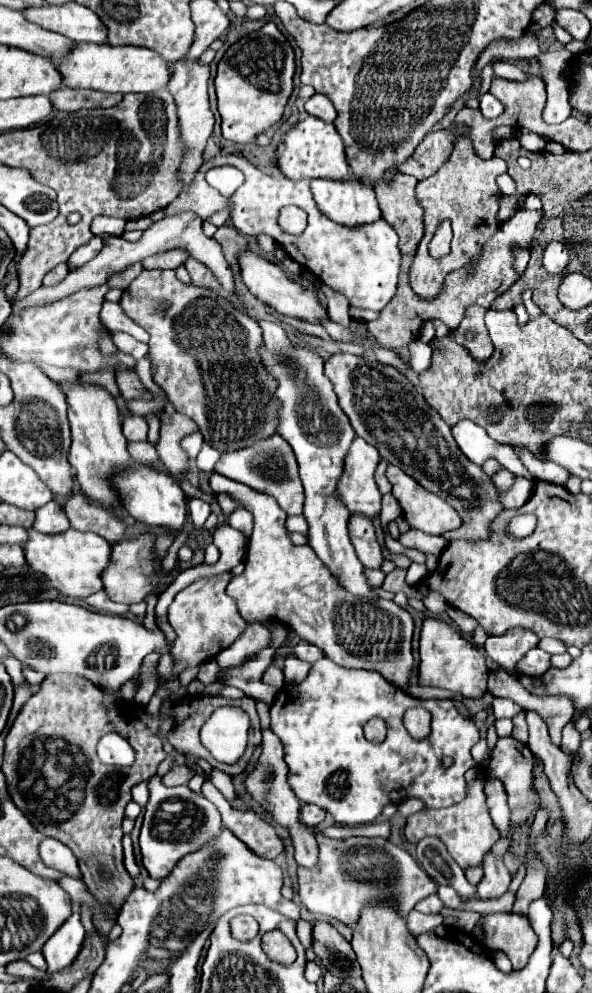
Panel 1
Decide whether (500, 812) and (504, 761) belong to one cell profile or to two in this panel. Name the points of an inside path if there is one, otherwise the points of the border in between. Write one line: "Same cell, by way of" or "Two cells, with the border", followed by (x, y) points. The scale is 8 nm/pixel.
Two cells, with the border (487, 770), (503, 783), (508, 795), (508, 804), (511, 809), (511, 834)

